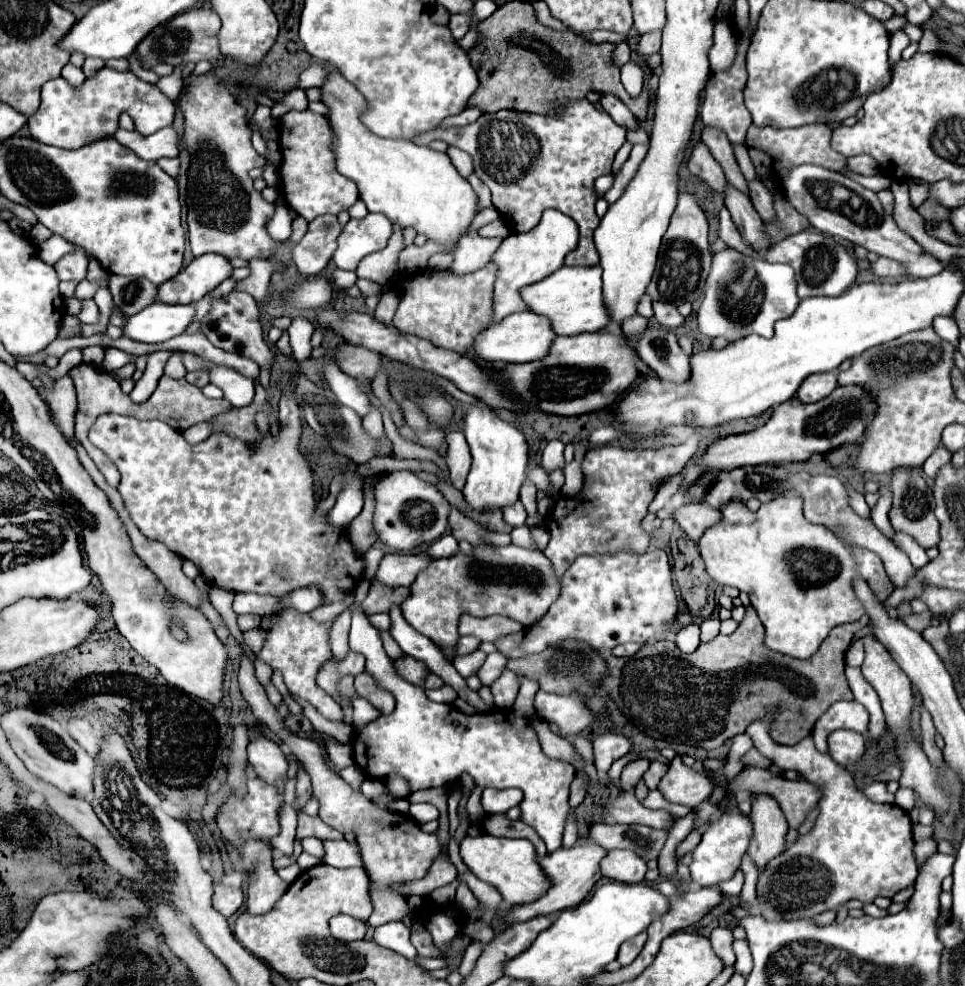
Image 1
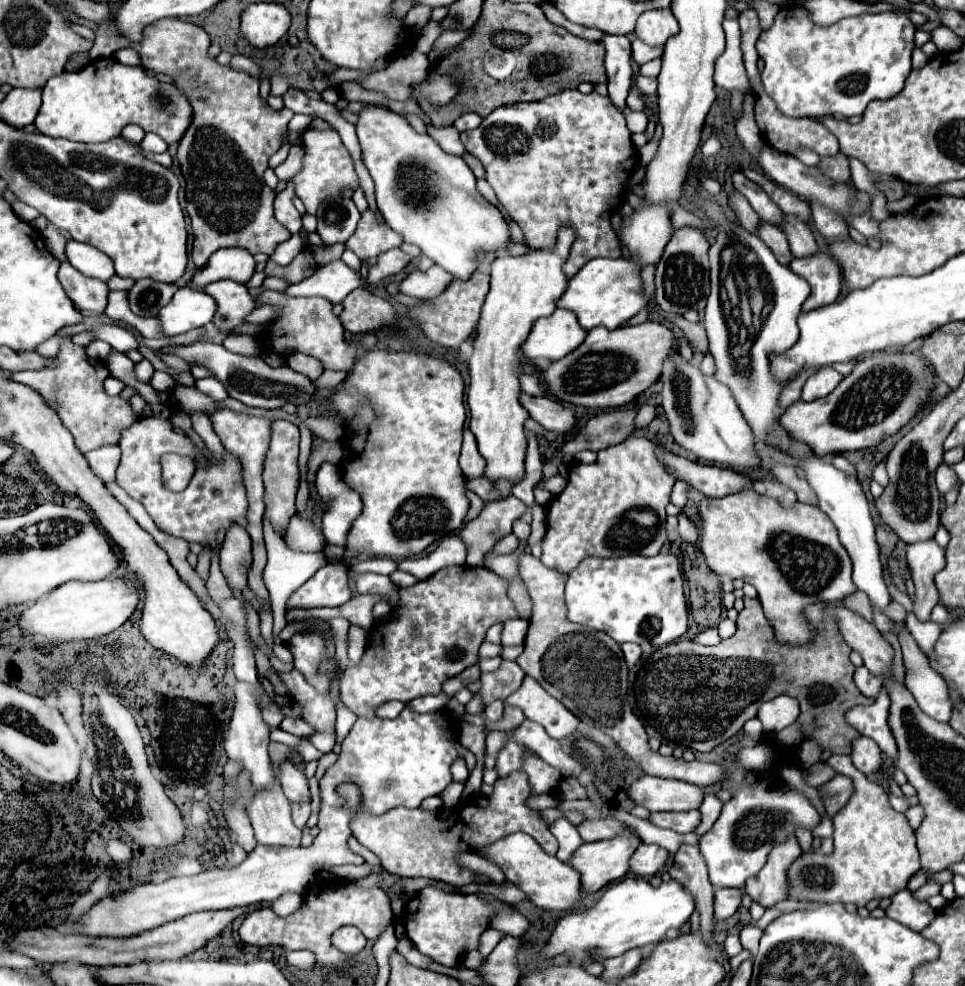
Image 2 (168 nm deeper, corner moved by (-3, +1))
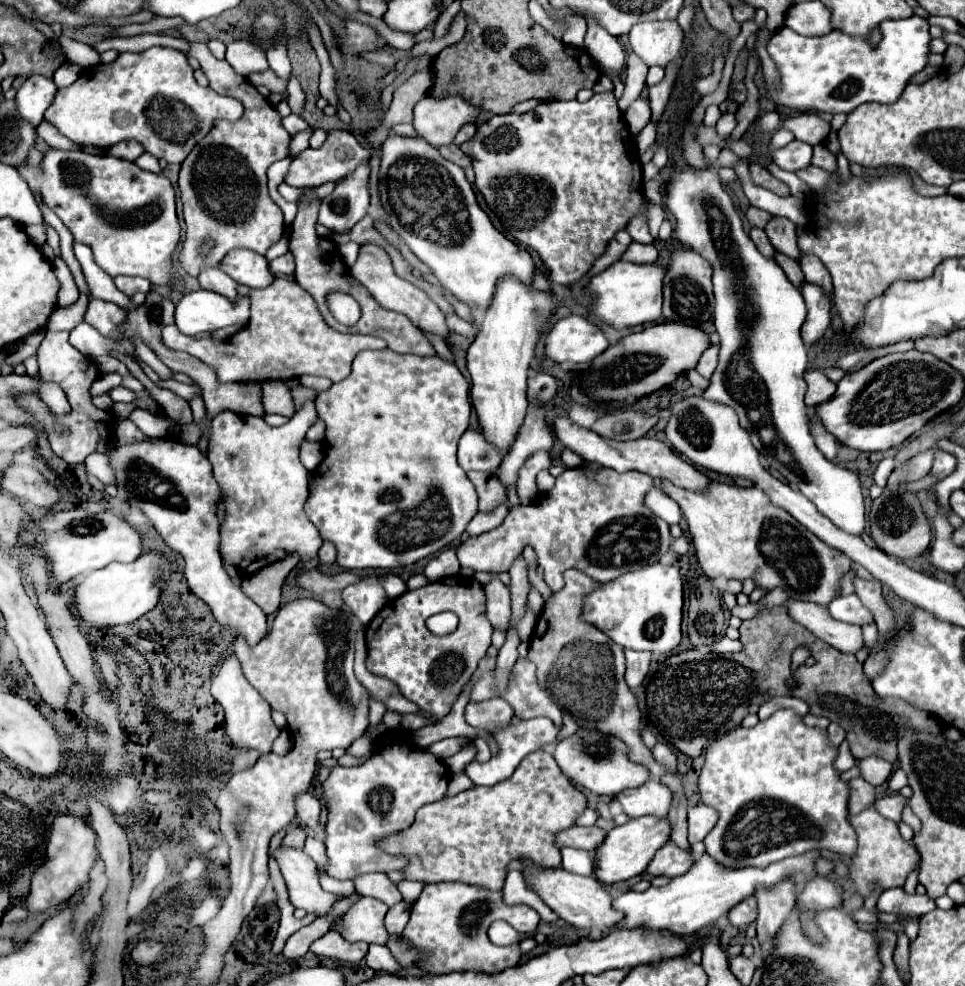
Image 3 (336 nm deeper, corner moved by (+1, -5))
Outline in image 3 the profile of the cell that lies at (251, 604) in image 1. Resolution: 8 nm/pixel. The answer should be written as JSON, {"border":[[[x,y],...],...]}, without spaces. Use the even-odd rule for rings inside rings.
{"border":[[[368,578],[344,588],[342,600],[362,624],[368,624],[386,604],[386,592],[378,584],[378,580]]]}

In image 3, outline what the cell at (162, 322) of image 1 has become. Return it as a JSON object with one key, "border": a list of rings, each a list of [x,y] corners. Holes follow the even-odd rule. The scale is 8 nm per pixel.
{"border":[[[208,290],[184,294],[176,304],[174,314],[178,330],[186,336],[200,336],[224,326],[244,324],[248,318],[250,318],[248,298],[238,296],[238,302],[232,304],[228,298]]]}

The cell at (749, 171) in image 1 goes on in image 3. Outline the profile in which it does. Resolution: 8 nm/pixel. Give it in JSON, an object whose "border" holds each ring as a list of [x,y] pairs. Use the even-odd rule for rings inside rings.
{"border":[[[752,162],[752,164],[750,164],[750,178],[752,178],[752,182],[754,182],[756,186],[762,186],[762,188],[778,194],[778,196],[784,196],[784,198],[790,196],[788,186],[786,186],[784,182],[780,182],[778,178],[774,178],[774,176],[772,176],[762,164],[758,164],[758,162]]]}

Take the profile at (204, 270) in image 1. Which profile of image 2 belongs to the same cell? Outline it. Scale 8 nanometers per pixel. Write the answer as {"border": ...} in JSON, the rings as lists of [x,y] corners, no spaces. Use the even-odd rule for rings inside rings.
{"border":[[[218,250],[212,254],[212,258],[208,260],[208,264],[200,270],[196,270],[192,284],[202,288],[210,282],[216,280],[234,280],[240,284],[246,284],[248,278],[252,278],[256,268],[256,260],[252,254],[248,254],[248,250]]]}

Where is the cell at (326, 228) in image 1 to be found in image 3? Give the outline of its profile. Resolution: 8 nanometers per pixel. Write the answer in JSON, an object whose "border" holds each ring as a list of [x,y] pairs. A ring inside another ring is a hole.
{"border":[[[362,162],[352,174],[338,182],[330,196],[320,200],[318,222],[322,226],[340,234],[354,228],[354,224],[366,216],[370,204],[368,174],[368,162]]]}

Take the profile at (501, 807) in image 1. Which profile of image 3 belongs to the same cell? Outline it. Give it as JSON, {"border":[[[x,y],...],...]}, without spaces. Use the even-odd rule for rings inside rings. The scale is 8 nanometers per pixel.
{"border":[[[458,773],[455,774],[455,776],[453,774],[449,779],[447,792],[444,797],[455,796],[459,792],[467,790],[473,786],[473,782],[464,773]]]}

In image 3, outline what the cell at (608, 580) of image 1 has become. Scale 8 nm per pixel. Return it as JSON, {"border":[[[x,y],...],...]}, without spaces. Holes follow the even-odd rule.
{"border":[[[656,562],[636,572],[626,572],[586,594],[580,620],[592,624],[594,628],[600,628],[622,648],[670,654],[672,650],[676,650],[682,638],[682,590],[684,588],[678,566],[664,566]]]}

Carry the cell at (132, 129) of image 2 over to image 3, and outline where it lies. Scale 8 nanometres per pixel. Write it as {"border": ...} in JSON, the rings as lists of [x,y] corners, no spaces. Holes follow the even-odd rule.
{"border":[[[124,140],[124,142],[118,142],[116,146],[112,146],[108,150],[108,154],[116,156],[116,158],[126,158],[126,160],[136,160],[140,154],[144,152],[144,146],[136,140]]]}

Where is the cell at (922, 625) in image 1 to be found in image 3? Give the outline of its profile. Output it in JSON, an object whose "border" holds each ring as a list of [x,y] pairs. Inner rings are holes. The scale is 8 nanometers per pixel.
{"border":[[[856,594],[836,596],[836,598],[832,600],[832,610],[830,610],[830,614],[832,614],[836,620],[852,622],[852,624],[858,624],[858,626],[874,624],[872,612],[860,602],[860,598],[858,598]]]}

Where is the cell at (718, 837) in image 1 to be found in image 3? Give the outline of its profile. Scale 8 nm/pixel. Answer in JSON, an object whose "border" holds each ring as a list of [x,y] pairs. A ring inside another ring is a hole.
{"border":[[[778,710],[754,728],[740,726],[714,740],[706,748],[706,762],[698,780],[702,802],[718,810],[718,822],[704,838],[706,854],[726,868],[764,868],[776,860],[818,848],[852,856],[856,852],[856,832],[848,824],[848,784],[832,768],[836,752],[828,744],[826,730],[804,726],[802,718],[792,710]]]}

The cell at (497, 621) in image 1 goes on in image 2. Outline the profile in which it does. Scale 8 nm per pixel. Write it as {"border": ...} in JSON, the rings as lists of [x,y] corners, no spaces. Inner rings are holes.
{"border":[[[508,620],[504,624],[504,632],[502,632],[502,646],[518,646],[524,642],[526,638],[526,630],[528,630],[528,622],[526,620]]]}

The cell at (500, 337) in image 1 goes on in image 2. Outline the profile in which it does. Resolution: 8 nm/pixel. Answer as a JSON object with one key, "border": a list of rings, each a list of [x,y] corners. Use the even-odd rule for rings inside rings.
{"border":[[[558,308],[552,316],[540,318],[540,322],[532,326],[528,340],[522,346],[522,354],[526,358],[560,360],[576,350],[576,346],[584,342],[586,334],[588,332],[578,326],[576,314]]]}

